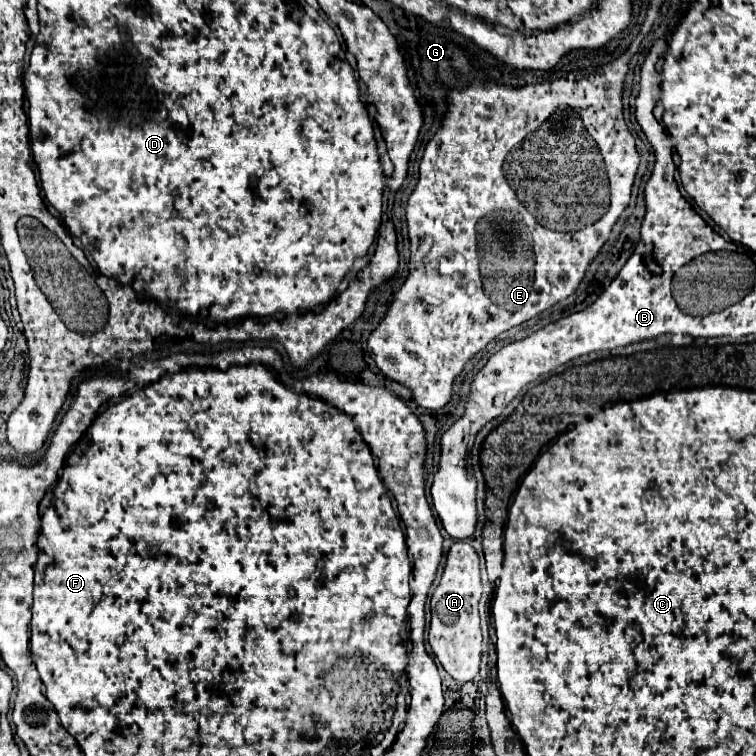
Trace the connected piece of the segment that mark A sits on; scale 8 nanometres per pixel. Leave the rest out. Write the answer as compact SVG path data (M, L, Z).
M456 541L448 551L442 579L430 599L432 623L428 631L428 643L432 647L432 653L444 667L444 671L460 683L472 681L480 671L480 657L482 657L482 631L478 617L480 595L482 595L482 581L480 581L478 553L468 541Z

